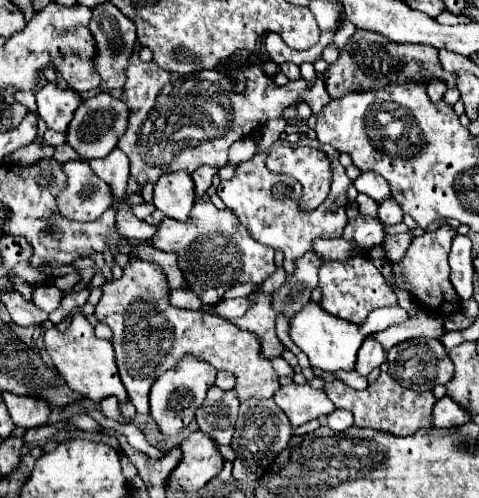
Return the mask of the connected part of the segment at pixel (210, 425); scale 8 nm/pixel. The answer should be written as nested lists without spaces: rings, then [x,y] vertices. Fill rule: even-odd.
[[[213,385],[205,397],[203,407],[197,409],[197,425],[203,433],[207,433],[215,443],[229,445],[235,419],[237,419],[239,399],[235,391],[223,391]]]

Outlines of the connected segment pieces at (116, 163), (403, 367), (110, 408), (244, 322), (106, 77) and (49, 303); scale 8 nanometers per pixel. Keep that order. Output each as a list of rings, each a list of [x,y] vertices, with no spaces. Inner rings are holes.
[[[113,149],[107,157],[103,159],[91,159],[89,165],[97,173],[97,177],[105,179],[109,187],[113,187],[113,195],[119,199],[125,193],[127,187],[127,177],[129,177],[129,159],[121,149]]]
[[[409,339],[397,343],[389,353],[389,375],[403,387],[413,391],[431,391],[435,385],[445,385],[453,377],[453,361],[449,359],[441,341],[435,339]]]
[[[107,397],[100,402],[101,410],[105,412],[107,418],[113,419],[119,423],[128,423],[128,421],[122,416],[118,403],[116,397]]]
[[[257,289],[255,295],[257,295],[257,303],[247,311],[247,315],[232,319],[230,322],[235,323],[241,329],[257,333],[263,345],[261,347],[263,355],[267,359],[281,357],[285,347],[275,333],[275,309],[271,305],[271,293],[263,293]]]
[[[111,1],[103,3],[99,7],[93,9],[93,19],[89,29],[93,31],[95,43],[97,43],[97,71],[101,71],[101,89],[111,91],[111,89],[119,89],[125,85],[125,67],[127,67],[127,59],[133,51],[133,43],[137,41],[135,35],[135,27],[133,21],[127,19]]]
[[[35,287],[33,291],[33,303],[45,313],[55,311],[61,299],[63,299],[63,293],[57,287]]]

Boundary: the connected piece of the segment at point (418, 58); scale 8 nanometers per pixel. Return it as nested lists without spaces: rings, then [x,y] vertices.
[[[359,29],[347,41],[343,51],[339,53],[339,59],[335,63],[331,63],[323,75],[325,75],[327,93],[331,95],[331,99],[339,99],[339,97],[353,93],[353,91],[361,93],[361,91],[373,89],[373,87],[381,89],[389,83],[415,81],[415,83],[427,85],[433,79],[441,79],[447,83],[447,87],[455,87],[455,81],[457,81],[457,75],[443,71],[435,47],[393,43],[375,31],[363,31],[363,29]]]

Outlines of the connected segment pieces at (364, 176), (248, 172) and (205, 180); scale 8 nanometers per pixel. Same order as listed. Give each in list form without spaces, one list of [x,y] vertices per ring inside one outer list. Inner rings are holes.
[[[367,171],[367,173],[361,173],[355,181],[353,181],[355,189],[359,193],[365,193],[369,197],[373,197],[377,203],[381,203],[381,199],[387,199],[391,197],[389,195],[389,185],[385,183],[385,179],[381,179],[381,175],[373,173],[373,171]]]
[[[325,145],[325,153],[331,159],[333,185],[331,185],[329,197],[312,211],[305,211],[299,205],[298,199],[302,196],[301,184],[293,177],[269,171],[265,165],[265,159],[259,155],[241,163],[235,169],[233,179],[221,181],[221,185],[217,187],[219,197],[223,199],[225,207],[237,215],[237,219],[249,229],[251,237],[255,241],[269,245],[273,249],[279,249],[283,253],[283,267],[287,271],[287,275],[293,275],[295,259],[299,259],[311,251],[313,239],[317,239],[317,237],[329,237],[329,239],[341,237],[343,229],[347,225],[345,207],[347,207],[347,189],[351,185],[351,179],[347,177],[345,167],[339,163],[339,153],[329,145]],[[273,183],[283,183],[290,186],[294,192],[289,199],[275,199],[273,195],[269,195],[269,187],[273,187]]]
[[[199,167],[191,177],[193,177],[193,183],[195,183],[195,195],[201,197],[207,193],[207,189],[211,187],[211,179],[213,175],[217,173],[217,169],[213,167]]]

